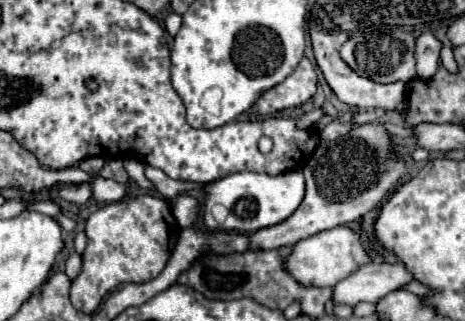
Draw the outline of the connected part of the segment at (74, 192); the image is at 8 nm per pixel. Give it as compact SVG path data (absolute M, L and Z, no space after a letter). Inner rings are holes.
M89 182L85 184L69 184L59 188L59 196L73 204L87 204L93 198L93 188Z

